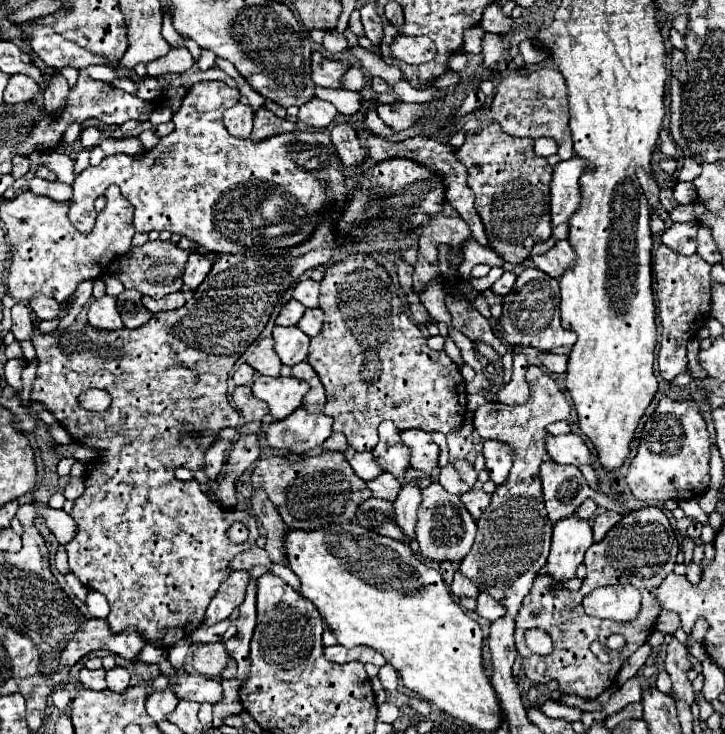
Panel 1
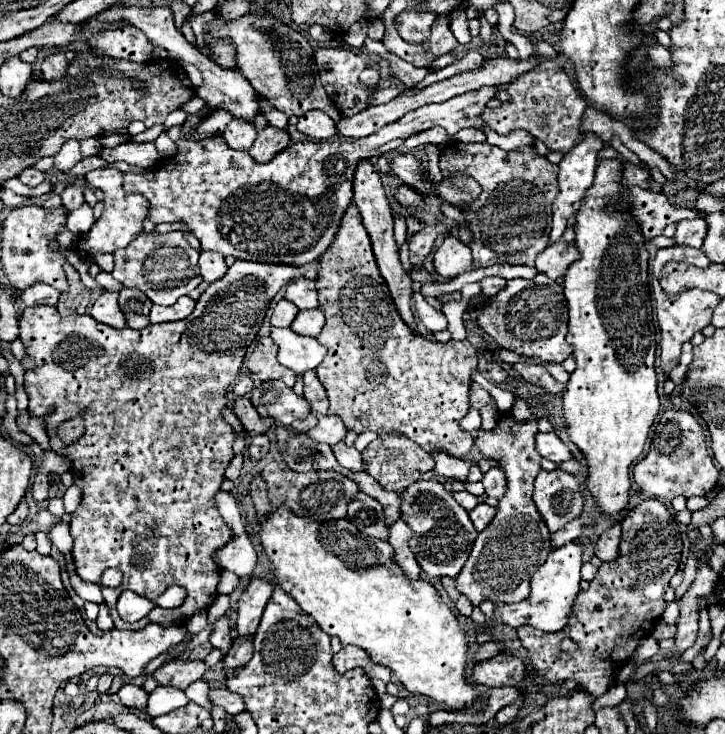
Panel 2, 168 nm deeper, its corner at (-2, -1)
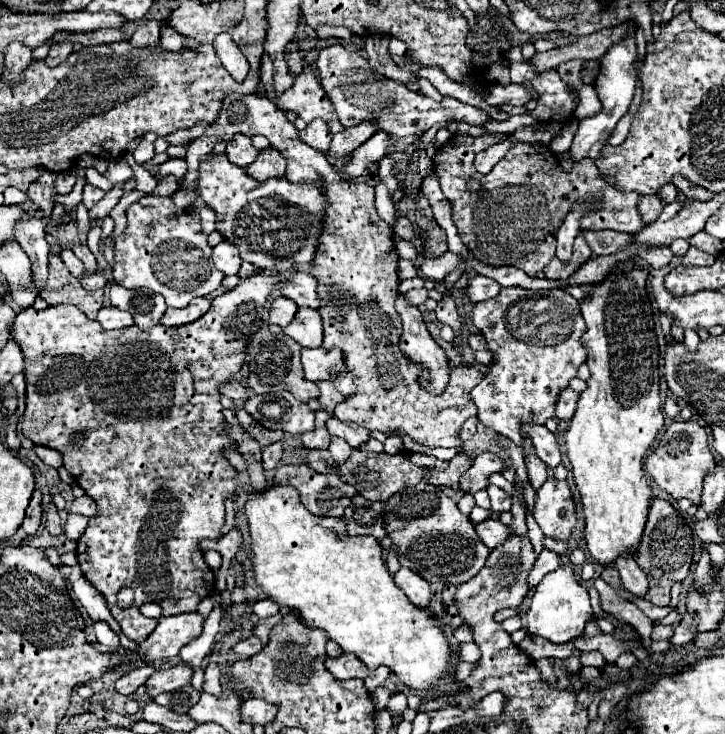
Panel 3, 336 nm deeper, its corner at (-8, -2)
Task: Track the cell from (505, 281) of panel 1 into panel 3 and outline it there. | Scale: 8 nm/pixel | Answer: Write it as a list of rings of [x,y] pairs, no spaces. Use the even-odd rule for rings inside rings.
[[[474,276],[468,286],[466,286],[466,296],[470,302],[482,302],[482,300],[490,300],[496,298],[500,292],[498,282],[486,278],[486,276]]]

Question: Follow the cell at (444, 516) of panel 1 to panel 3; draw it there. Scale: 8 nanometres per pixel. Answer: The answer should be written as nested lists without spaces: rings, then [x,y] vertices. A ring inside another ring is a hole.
[[[418,482],[416,486],[400,490],[384,502],[382,516],[386,536],[390,538],[390,546],[396,548],[400,564],[408,570],[416,570],[416,574],[428,582],[458,586],[474,578],[486,564],[490,550],[478,540],[470,518],[464,516],[456,502],[438,486]]]

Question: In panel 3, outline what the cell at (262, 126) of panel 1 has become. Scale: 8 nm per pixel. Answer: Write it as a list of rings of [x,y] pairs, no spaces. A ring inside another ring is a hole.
[[[274,148],[262,150],[258,158],[246,168],[246,172],[258,182],[266,182],[270,178],[282,178],[284,170],[286,170],[286,160]]]

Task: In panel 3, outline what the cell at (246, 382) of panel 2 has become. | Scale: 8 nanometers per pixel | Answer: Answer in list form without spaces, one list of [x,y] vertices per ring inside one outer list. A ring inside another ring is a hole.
[[[230,380],[230,382],[226,382],[226,384],[220,384],[220,392],[226,394],[228,398],[232,398],[232,400],[238,402],[238,404],[248,398],[248,390],[246,390],[242,384],[234,382],[234,380]]]

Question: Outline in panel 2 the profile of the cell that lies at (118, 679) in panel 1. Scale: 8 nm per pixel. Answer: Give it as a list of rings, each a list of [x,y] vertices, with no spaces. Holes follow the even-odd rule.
[[[132,683],[122,685],[120,691],[118,691],[118,697],[126,707],[136,707],[136,709],[144,709],[146,707],[146,699],[148,699],[146,691],[142,687],[132,685]]]

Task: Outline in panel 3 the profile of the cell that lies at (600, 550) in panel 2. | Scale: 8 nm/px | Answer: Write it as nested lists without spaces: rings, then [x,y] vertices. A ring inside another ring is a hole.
[[[620,556],[616,560],[616,570],[620,572],[622,584],[628,592],[632,592],[636,598],[644,598],[648,590],[648,576],[642,572],[642,568],[636,564],[632,556]]]

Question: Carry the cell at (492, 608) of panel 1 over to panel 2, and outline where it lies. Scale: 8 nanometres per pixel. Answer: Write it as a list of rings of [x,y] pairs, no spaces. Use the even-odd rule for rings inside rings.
[[[570,541],[562,547],[554,547],[546,559],[546,563],[534,573],[532,577],[532,591],[530,597],[512,603],[512,605],[494,605],[496,617],[504,625],[518,627],[518,625],[532,625],[542,631],[560,631],[568,623],[568,613],[574,603],[574,597],[580,591],[580,567],[582,567],[582,555],[584,555],[584,545]]]

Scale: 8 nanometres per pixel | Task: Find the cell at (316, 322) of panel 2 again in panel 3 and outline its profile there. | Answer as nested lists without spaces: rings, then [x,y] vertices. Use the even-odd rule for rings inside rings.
[[[298,308],[294,320],[282,328],[282,332],[296,340],[302,348],[318,348],[322,346],[322,318],[318,310]]]

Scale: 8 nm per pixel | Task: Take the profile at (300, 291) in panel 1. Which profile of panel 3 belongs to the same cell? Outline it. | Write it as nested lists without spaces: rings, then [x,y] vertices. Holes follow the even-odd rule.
[[[296,272],[296,274],[292,274],[292,276],[284,282],[280,294],[286,296],[286,298],[290,298],[290,300],[294,300],[298,306],[318,308],[318,306],[320,306],[320,300],[318,300],[316,288],[318,288],[318,286],[316,286],[316,280],[314,280],[310,274],[306,274],[306,272]]]

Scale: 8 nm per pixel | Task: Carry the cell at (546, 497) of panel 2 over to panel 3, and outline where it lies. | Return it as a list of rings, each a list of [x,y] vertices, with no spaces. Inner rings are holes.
[[[548,478],[536,492],[534,520],[544,536],[566,540],[576,524],[576,506],[566,480]]]

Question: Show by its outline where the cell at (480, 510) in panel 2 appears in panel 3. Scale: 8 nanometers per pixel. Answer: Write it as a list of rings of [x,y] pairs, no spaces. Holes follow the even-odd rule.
[[[488,518],[482,524],[478,524],[476,532],[478,532],[478,538],[490,550],[494,550],[494,546],[502,546],[502,542],[506,542],[506,536],[510,536],[508,528],[500,520],[494,520],[494,518]]]

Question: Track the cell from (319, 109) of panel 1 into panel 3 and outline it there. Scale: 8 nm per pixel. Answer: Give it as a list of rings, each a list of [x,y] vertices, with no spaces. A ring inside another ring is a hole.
[[[318,118],[318,120],[310,122],[310,124],[300,132],[300,138],[302,138],[302,142],[306,142],[308,146],[312,146],[314,150],[326,152],[328,146],[330,146],[332,134],[330,134],[326,122],[322,122],[322,120]]]

